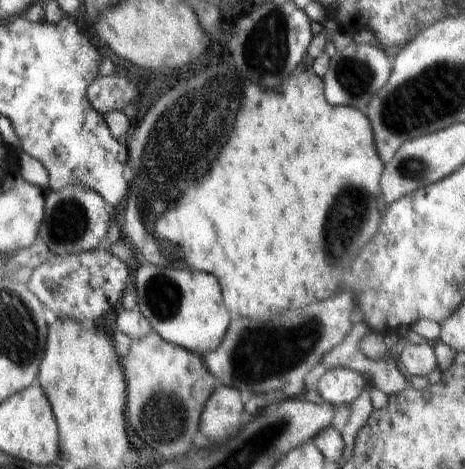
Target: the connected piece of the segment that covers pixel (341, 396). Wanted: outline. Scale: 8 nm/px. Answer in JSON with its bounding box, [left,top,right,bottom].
[317,367,366,406]

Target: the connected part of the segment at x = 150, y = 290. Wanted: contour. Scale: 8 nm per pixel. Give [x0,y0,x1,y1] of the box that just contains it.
[134,262,230,356]

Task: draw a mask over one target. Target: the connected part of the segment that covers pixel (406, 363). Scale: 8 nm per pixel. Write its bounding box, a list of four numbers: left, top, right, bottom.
[399,341,437,376]

